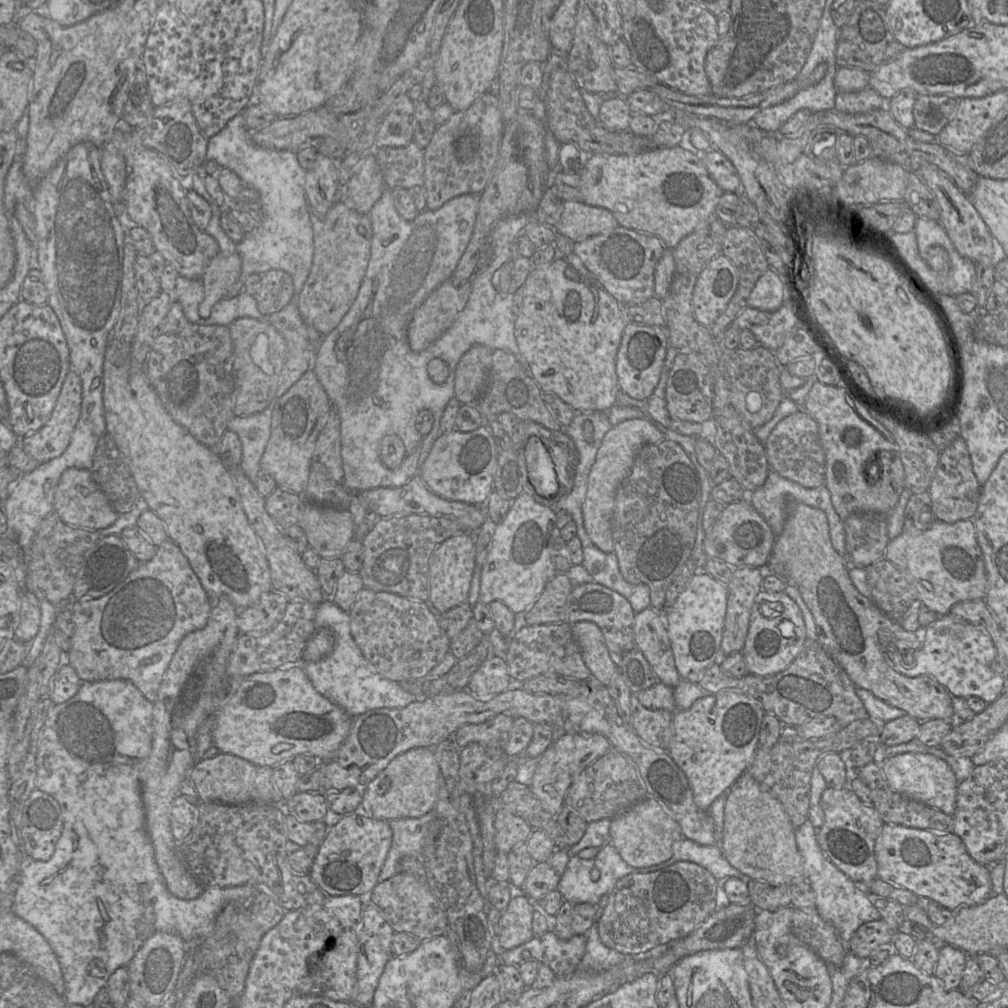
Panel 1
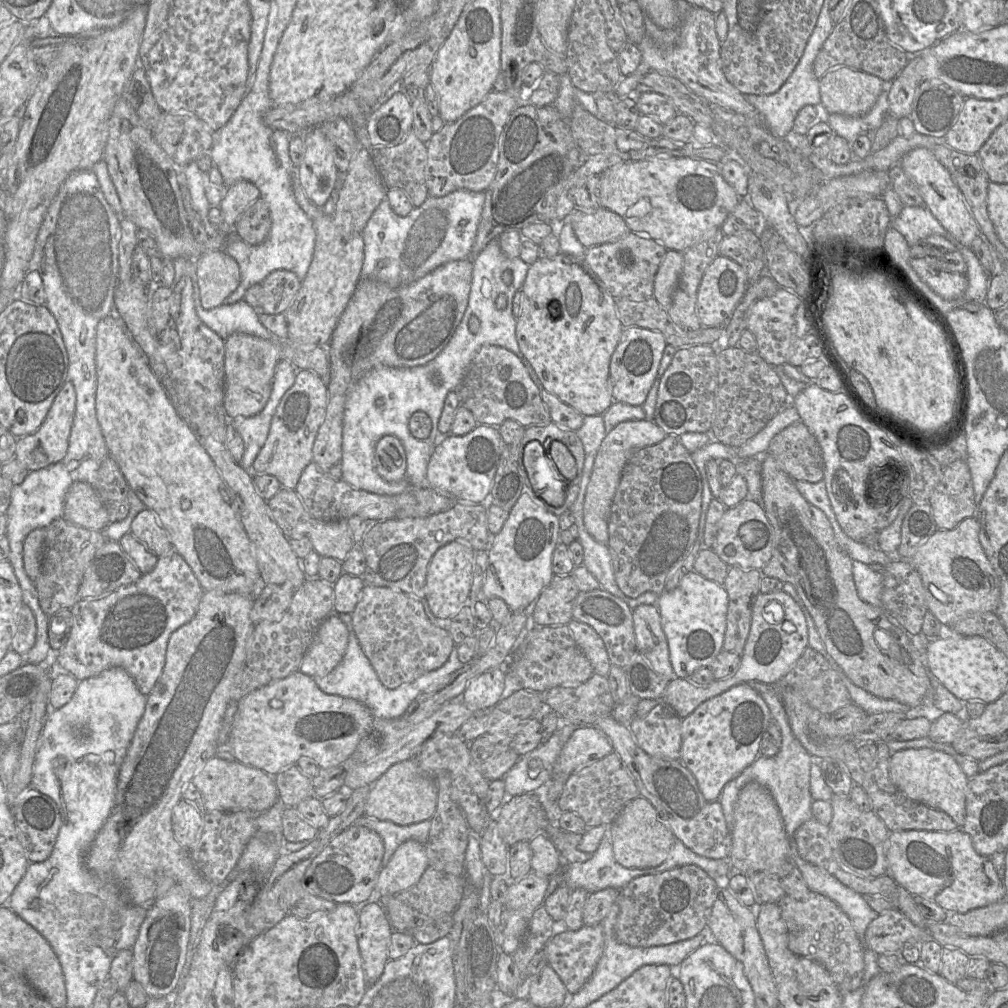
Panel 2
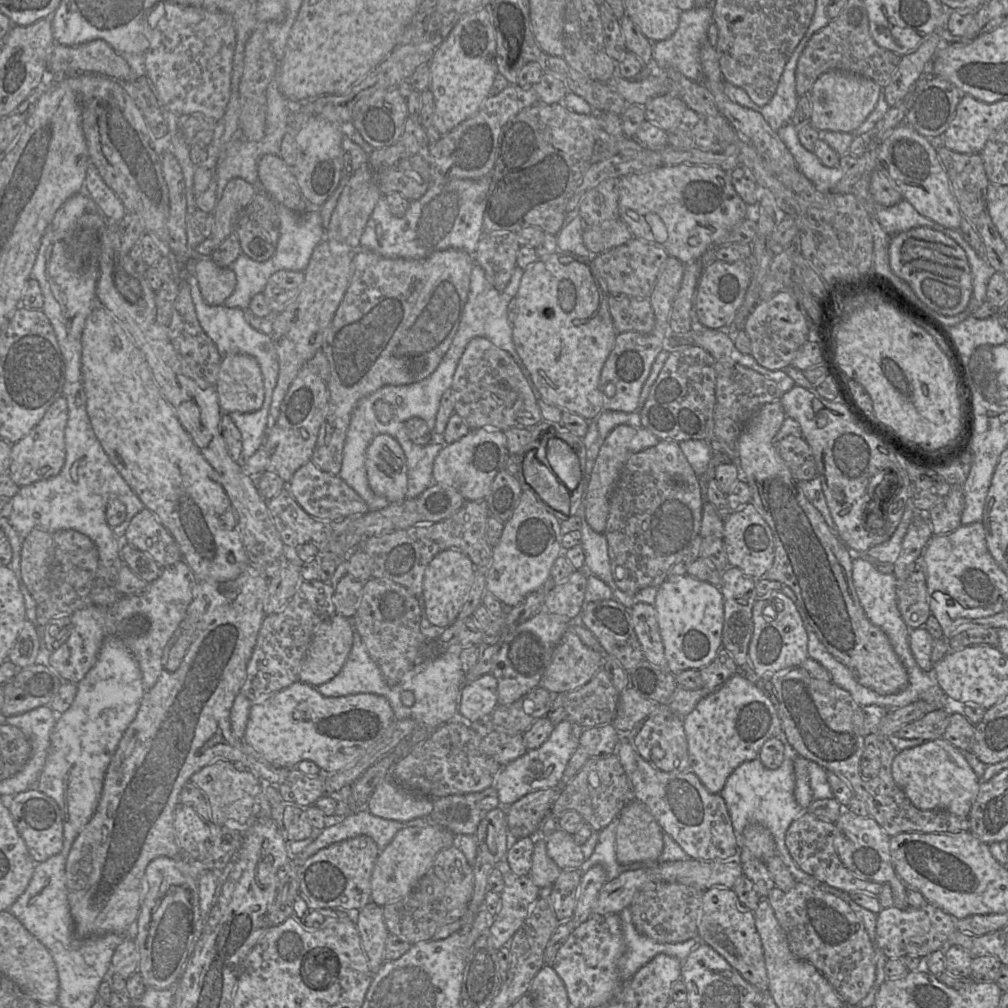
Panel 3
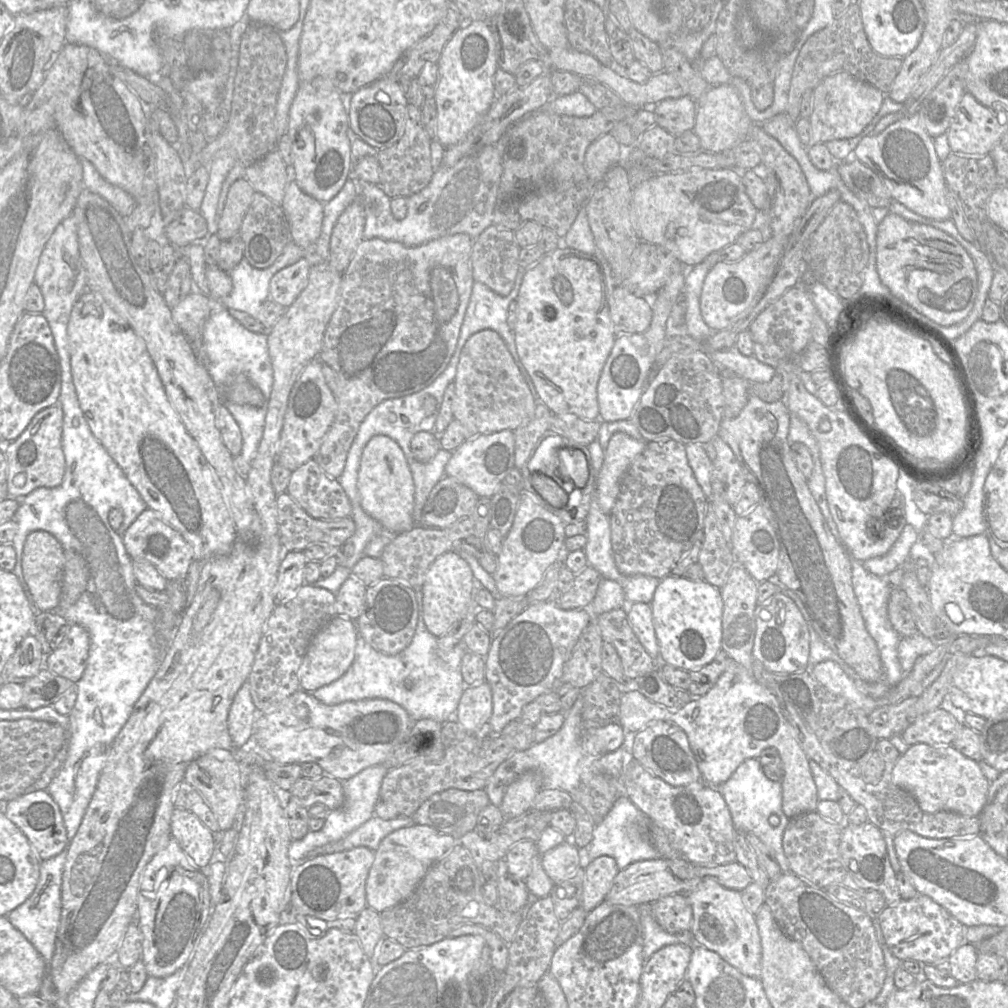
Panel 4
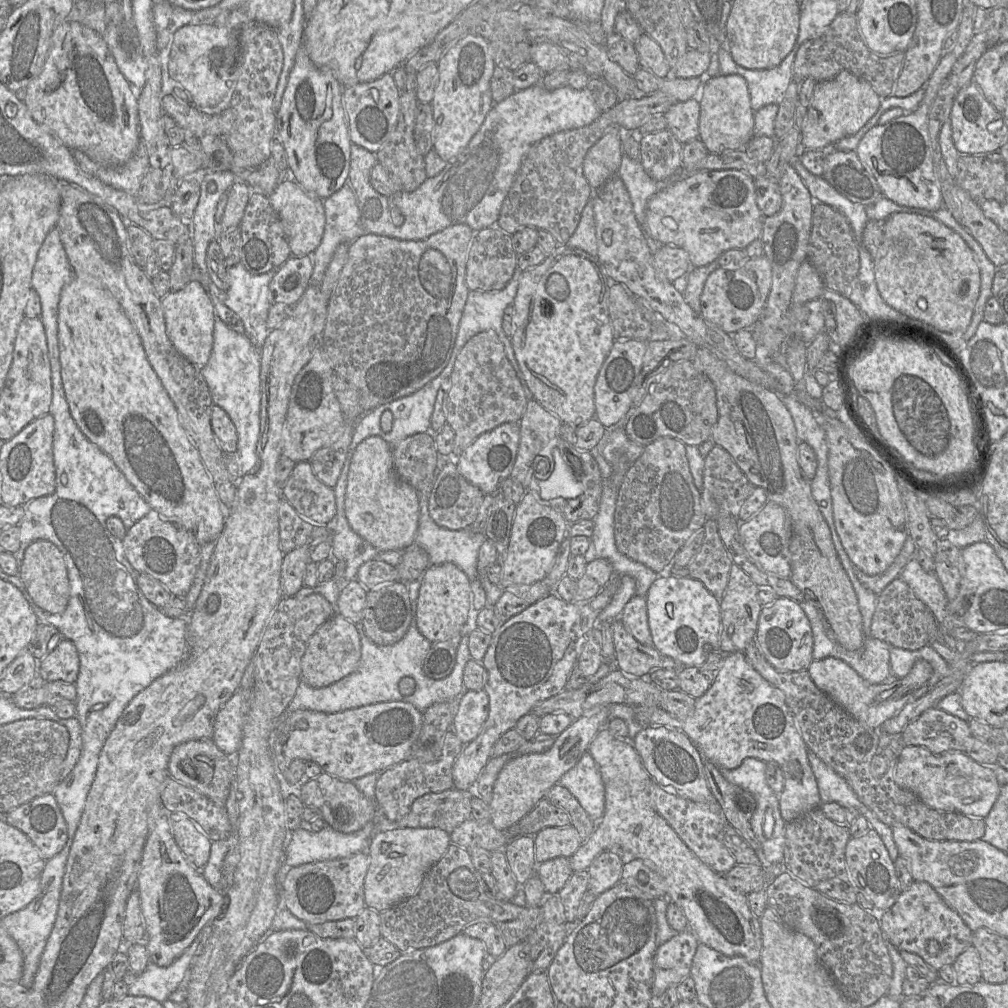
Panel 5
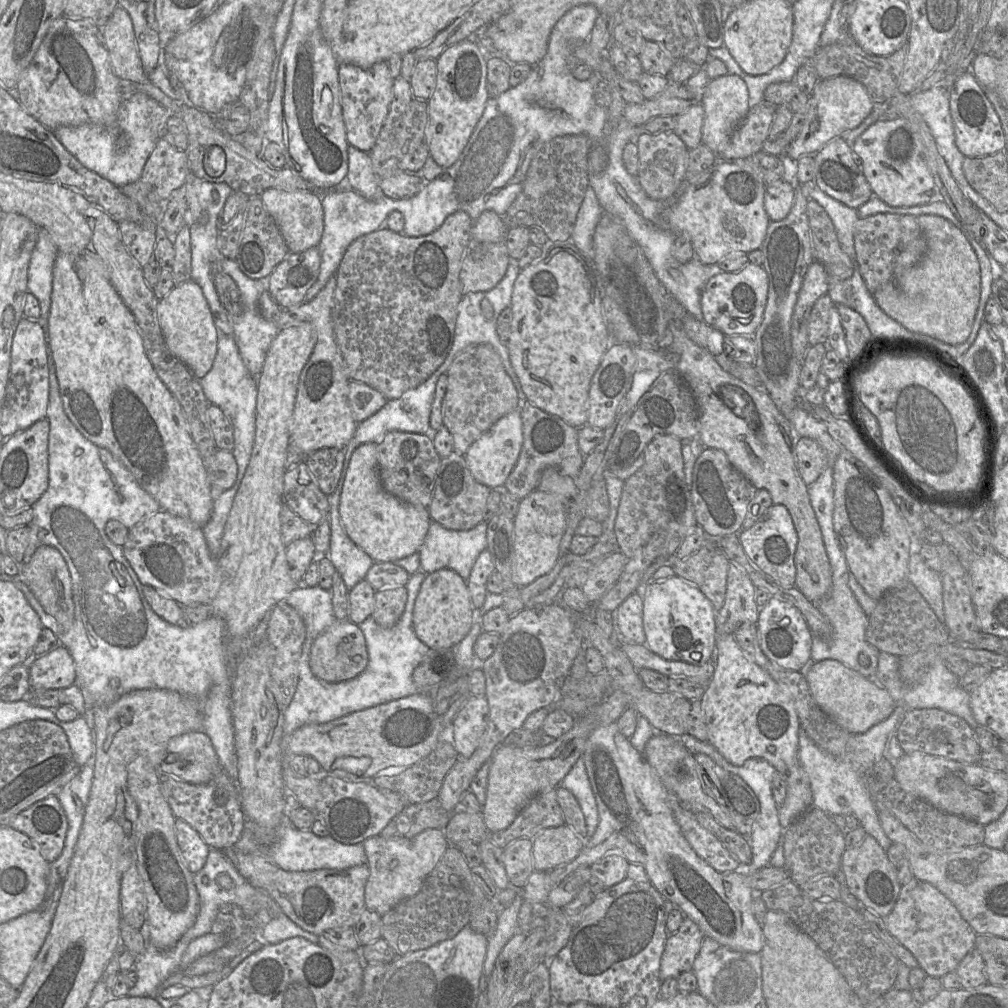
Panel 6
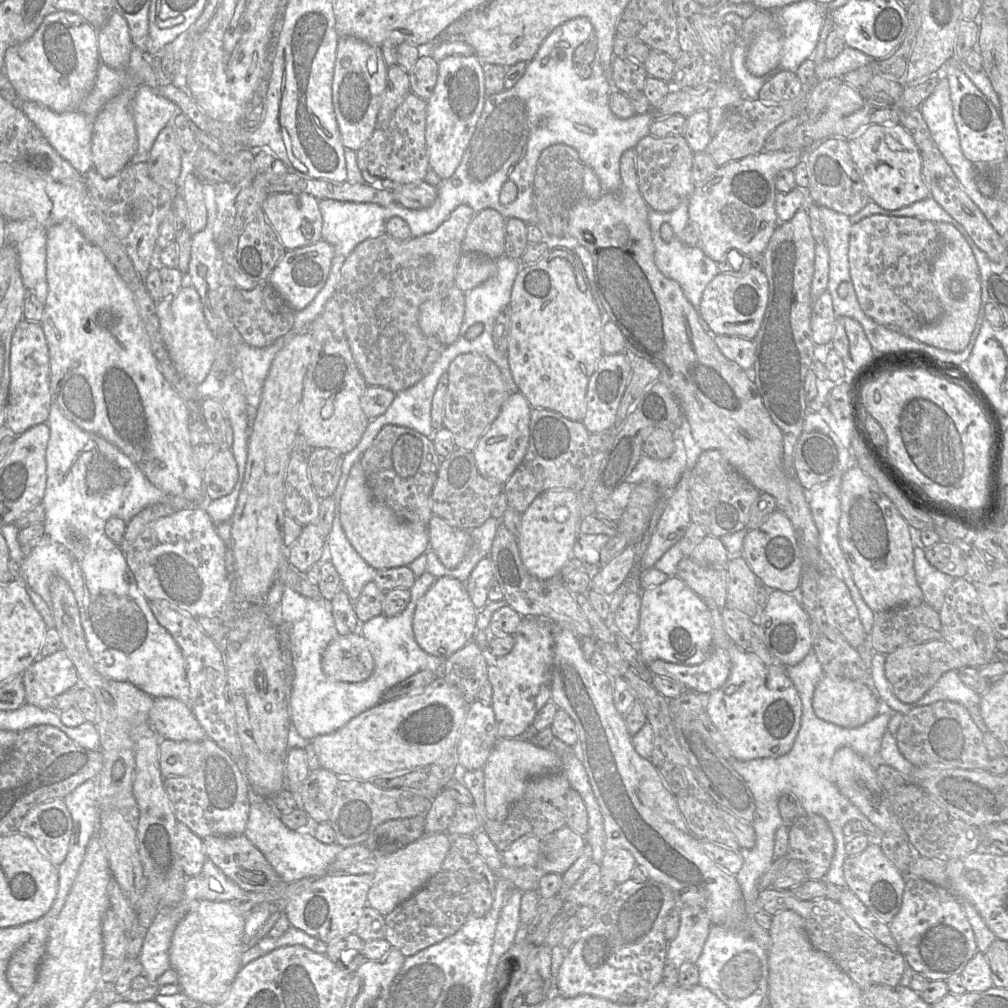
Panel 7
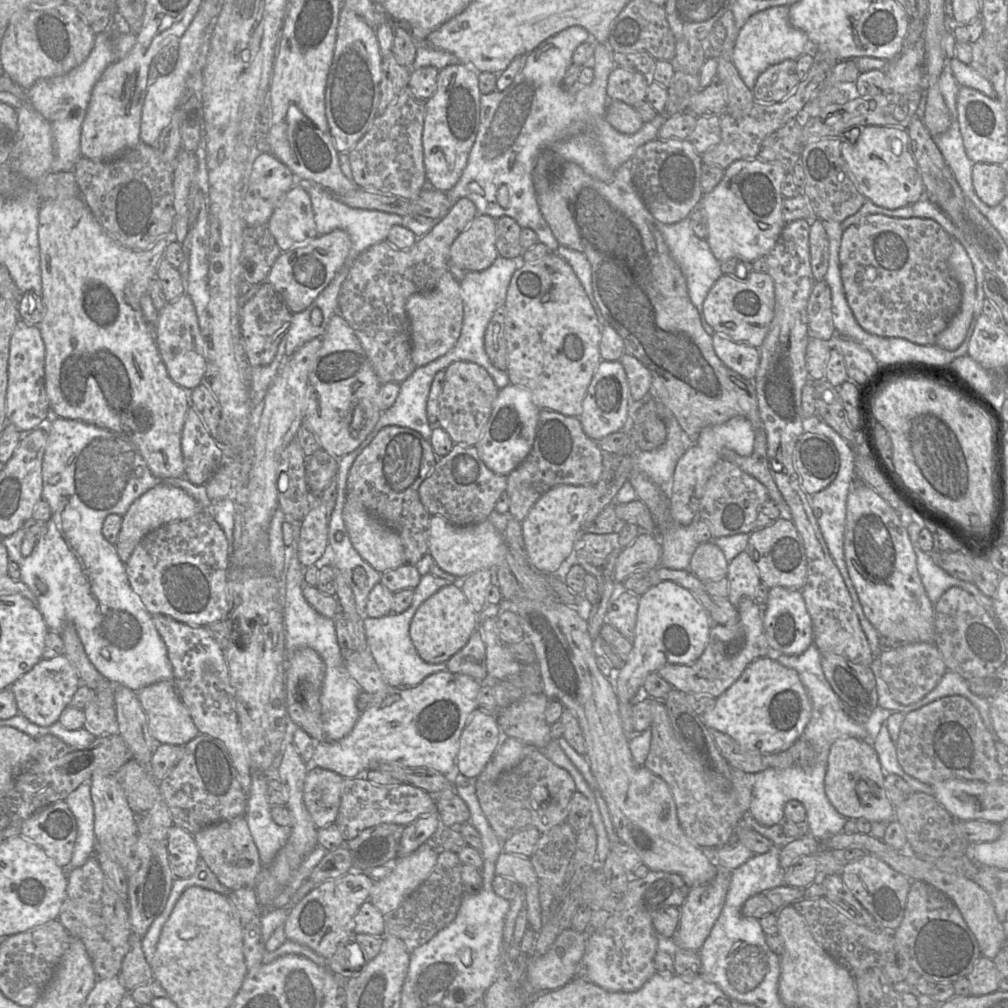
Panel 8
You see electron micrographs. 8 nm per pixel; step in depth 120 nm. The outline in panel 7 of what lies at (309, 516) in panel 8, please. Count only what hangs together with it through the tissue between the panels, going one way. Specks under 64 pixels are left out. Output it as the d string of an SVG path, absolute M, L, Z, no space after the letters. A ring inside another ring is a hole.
M316 524L303 526L297 541L287 549L289 564L300 574L305 574L321 558L325 543L326 538Z

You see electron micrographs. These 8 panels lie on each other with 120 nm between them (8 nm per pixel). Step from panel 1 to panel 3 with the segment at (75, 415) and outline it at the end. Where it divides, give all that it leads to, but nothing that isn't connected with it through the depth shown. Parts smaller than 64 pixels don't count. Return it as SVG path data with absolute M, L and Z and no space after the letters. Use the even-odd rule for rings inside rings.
M61 395L47 409L40 422L31 432L12 444L9 476L19 487L49 479L60 473L66 460L65 428L68 420L68 405Z

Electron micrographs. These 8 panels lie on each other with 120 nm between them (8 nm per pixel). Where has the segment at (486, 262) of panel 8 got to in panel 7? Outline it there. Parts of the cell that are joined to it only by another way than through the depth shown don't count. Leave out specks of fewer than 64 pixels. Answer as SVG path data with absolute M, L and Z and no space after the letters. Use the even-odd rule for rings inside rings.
M495 209L476 213L462 241L462 252L476 252L492 259L505 256L506 219Z

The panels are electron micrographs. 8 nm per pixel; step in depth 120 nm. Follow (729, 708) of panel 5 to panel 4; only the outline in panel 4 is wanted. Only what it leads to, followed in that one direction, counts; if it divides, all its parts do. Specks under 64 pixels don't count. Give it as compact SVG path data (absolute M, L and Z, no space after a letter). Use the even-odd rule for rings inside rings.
M731 662L705 695L692 698L679 708L661 706L637 690L622 694L618 723L623 730L638 732L658 721L673 722L686 733L703 781L709 786L721 786L746 759L757 759L763 750L776 748L785 770L781 782L783 812L791 819L816 811L819 798L810 759L795 739L794 729L783 716L777 698L741 664Z

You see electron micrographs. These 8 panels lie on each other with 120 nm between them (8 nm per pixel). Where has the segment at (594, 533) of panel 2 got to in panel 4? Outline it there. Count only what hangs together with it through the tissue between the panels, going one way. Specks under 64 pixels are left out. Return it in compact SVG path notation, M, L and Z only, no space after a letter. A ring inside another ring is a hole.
M616 432L611 436L596 480L597 502L603 513L610 515L623 477L647 442L634 439L623 432Z

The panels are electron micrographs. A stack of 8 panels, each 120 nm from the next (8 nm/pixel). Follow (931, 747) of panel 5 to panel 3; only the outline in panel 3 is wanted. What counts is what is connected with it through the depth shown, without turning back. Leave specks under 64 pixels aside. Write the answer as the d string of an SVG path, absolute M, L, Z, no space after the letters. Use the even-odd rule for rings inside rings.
M943 709L933 710L921 718L902 726L895 735L903 739L924 741L942 738L949 725L950 715Z

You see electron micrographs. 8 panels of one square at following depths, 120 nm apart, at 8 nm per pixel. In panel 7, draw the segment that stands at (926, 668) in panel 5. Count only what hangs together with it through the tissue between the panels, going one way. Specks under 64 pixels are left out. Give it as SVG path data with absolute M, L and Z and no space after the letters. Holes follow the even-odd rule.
M827 674L816 685L812 706L818 718L844 728L862 726L882 710L881 701L875 688L871 689L864 683Z

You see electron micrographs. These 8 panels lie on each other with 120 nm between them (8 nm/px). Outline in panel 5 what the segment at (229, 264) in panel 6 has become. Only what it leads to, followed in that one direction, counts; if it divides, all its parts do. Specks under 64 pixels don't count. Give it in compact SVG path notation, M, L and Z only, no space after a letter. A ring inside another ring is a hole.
M240 262L228 268L229 289L223 303L241 318L245 335L259 349L271 331L267 327L268 311L272 305L269 283L276 271L277 269L263 274L251 274Z

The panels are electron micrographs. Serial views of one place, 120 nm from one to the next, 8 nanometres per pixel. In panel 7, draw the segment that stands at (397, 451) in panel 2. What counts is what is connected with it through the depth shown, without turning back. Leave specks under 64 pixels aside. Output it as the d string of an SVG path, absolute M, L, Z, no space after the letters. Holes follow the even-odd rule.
M356 461L348 475L340 501L340 522L343 531L356 550L368 565L376 570L407 566L429 548L428 526L421 523L409 523L399 519L387 505L378 502L371 494L360 461Z

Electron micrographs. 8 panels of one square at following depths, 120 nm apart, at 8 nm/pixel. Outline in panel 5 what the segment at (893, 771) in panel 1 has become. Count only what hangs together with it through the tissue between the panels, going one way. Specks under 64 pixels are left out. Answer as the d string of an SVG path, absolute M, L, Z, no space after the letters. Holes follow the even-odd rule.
M905 746L894 770L894 781L914 793L924 804L939 812L956 812L984 819L1000 793L993 767L974 761L966 753L947 751L934 754L922 746Z

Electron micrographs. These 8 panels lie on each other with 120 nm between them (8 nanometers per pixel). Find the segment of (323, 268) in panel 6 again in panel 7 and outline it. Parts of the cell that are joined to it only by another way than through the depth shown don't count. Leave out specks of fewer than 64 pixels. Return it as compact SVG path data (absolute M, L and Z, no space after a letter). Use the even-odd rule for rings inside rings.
M321 199L318 206L322 216L322 239L334 249L334 256L327 280L315 298L303 310L294 314L294 324L291 333L307 333L309 325L321 314L328 299L335 296L335 290L340 277L343 263L362 241L369 238L377 238L386 233L386 224L392 217L398 217L397 209L403 207L400 204L381 206L374 203L341 202L332 199Z

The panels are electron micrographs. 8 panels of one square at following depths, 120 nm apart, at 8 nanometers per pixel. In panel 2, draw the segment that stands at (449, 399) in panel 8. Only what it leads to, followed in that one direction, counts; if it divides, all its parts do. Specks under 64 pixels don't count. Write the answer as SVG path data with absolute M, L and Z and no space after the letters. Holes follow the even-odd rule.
M482 346L471 359L455 391L460 406L471 411L478 424L499 427L506 419L513 419L526 428L552 422L539 389L531 380L521 360L501 346Z

